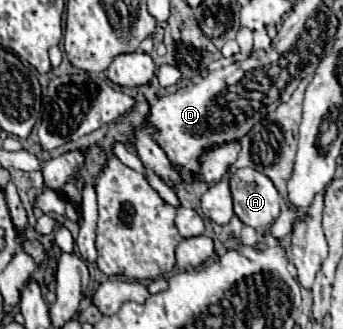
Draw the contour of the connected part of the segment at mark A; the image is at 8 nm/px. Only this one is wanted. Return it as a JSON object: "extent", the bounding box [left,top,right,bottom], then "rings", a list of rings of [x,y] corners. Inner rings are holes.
{"extent":[230,168,282,228],"rings":[[[240,168],[230,176],[234,214],[242,224],[258,228],[276,222],[282,196],[268,176],[254,168]]]}

